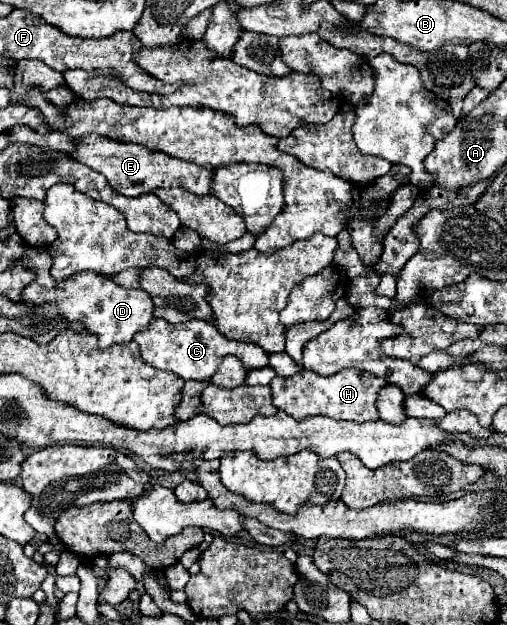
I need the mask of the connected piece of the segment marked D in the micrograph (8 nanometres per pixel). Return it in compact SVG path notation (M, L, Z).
M36 247L28 249L28 257L24 259L24 263L28 265L28 269L36 273L36 279L24 289L22 299L32 301L34 305L54 303L68 321L82 321L90 333L98 335L100 347L132 341L134 333L146 329L152 319L154 303L144 289L122 289L114 281L92 271L76 273L74 277L64 281L52 281L50 277L52 259L44 249Z

